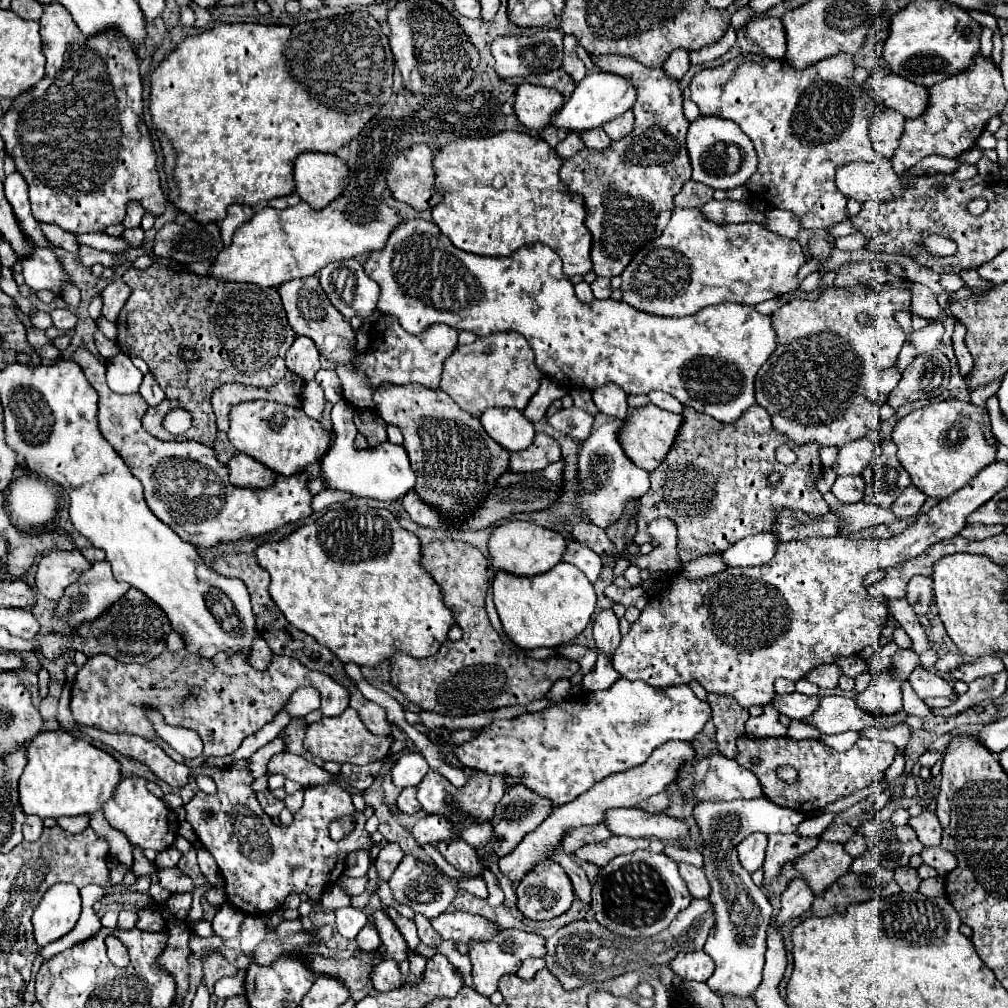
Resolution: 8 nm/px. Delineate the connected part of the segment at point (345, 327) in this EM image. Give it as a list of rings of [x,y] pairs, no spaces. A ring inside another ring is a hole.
[[[303,277],[303,279],[295,279],[295,281],[287,281],[283,283],[279,289],[279,295],[283,299],[283,307],[289,319],[289,325],[293,327],[293,331],[297,335],[307,335],[315,341],[319,353],[331,361],[339,363],[349,363],[355,359],[355,331],[351,329],[351,325],[343,319],[343,315],[331,305],[329,297],[325,295],[325,291],[319,285],[319,279],[313,277]]]

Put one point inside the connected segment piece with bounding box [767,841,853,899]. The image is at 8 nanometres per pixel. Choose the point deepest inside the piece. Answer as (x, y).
(820, 868)

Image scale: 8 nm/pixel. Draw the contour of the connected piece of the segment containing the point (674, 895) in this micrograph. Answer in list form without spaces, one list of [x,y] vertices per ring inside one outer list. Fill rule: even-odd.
[[[647,849],[635,851],[629,855],[619,855],[617,859],[611,859],[597,877],[597,883],[593,885],[593,899],[591,899],[591,909],[595,911],[597,923],[607,927],[609,931],[623,935],[623,937],[651,937],[661,933],[663,929],[669,927],[669,923],[675,919],[679,911],[683,911],[691,903],[689,891],[685,887],[685,881],[679,875],[677,863],[669,859],[667,855],[655,855]]]

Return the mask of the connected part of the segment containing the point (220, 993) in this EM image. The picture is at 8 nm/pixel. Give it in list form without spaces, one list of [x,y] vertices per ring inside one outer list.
[[[237,971],[231,977],[223,977],[215,983],[215,995],[219,999],[229,999],[237,995],[245,995],[245,971]]]

